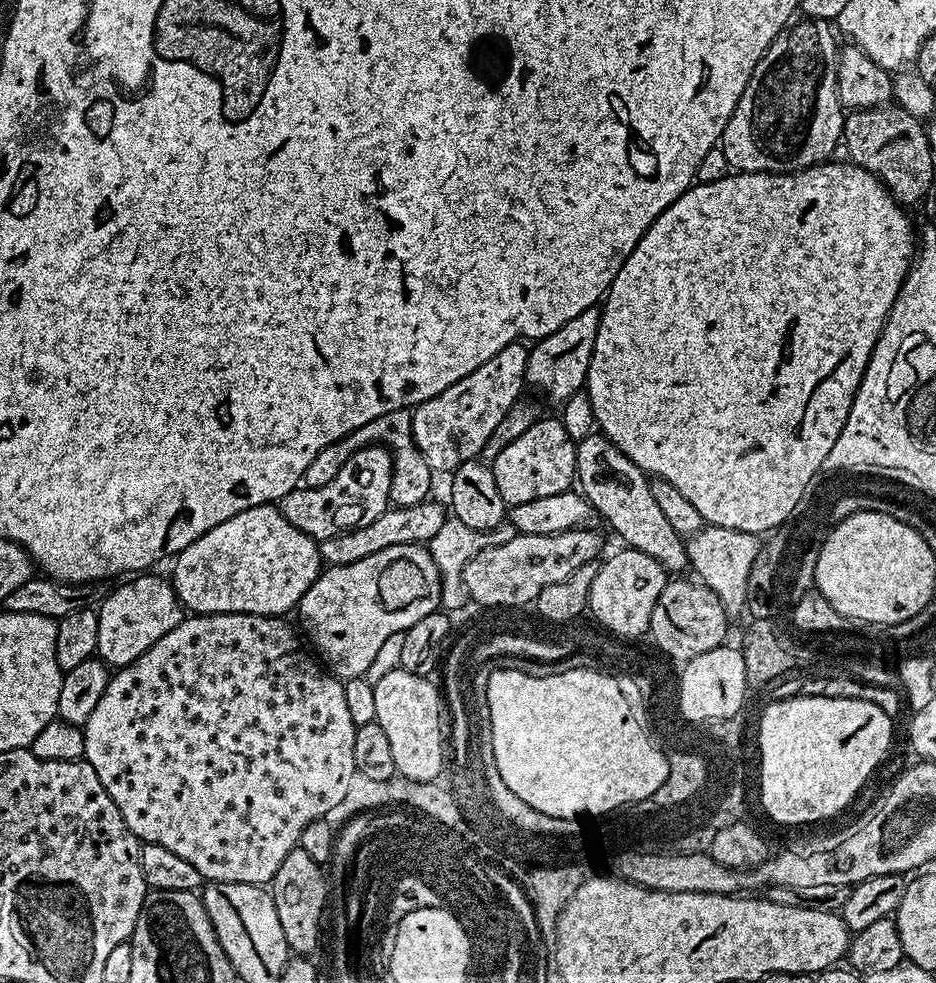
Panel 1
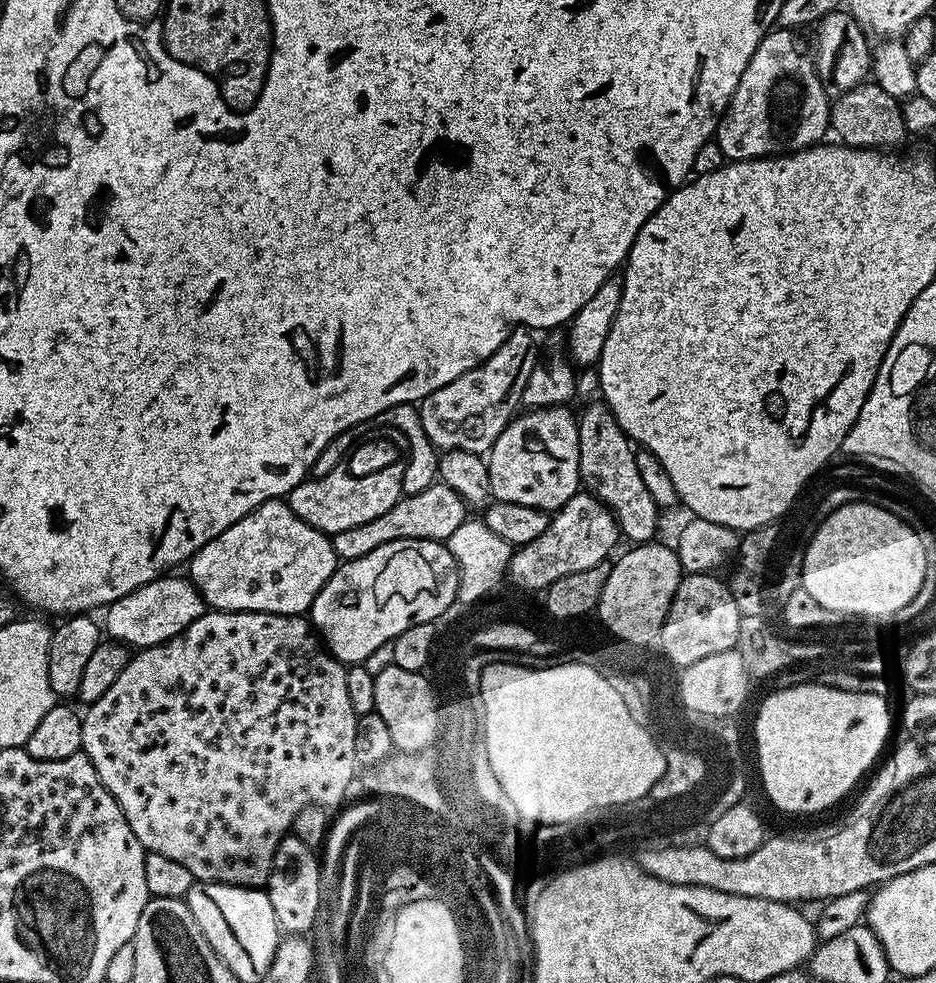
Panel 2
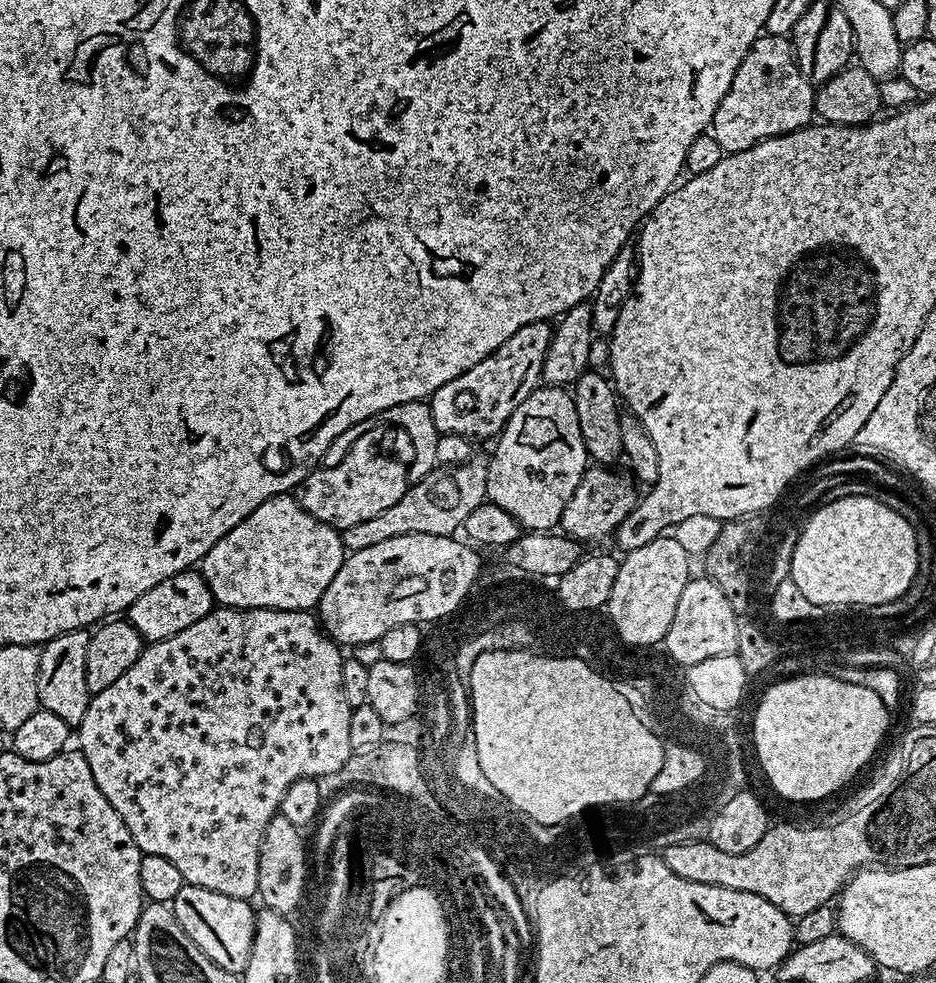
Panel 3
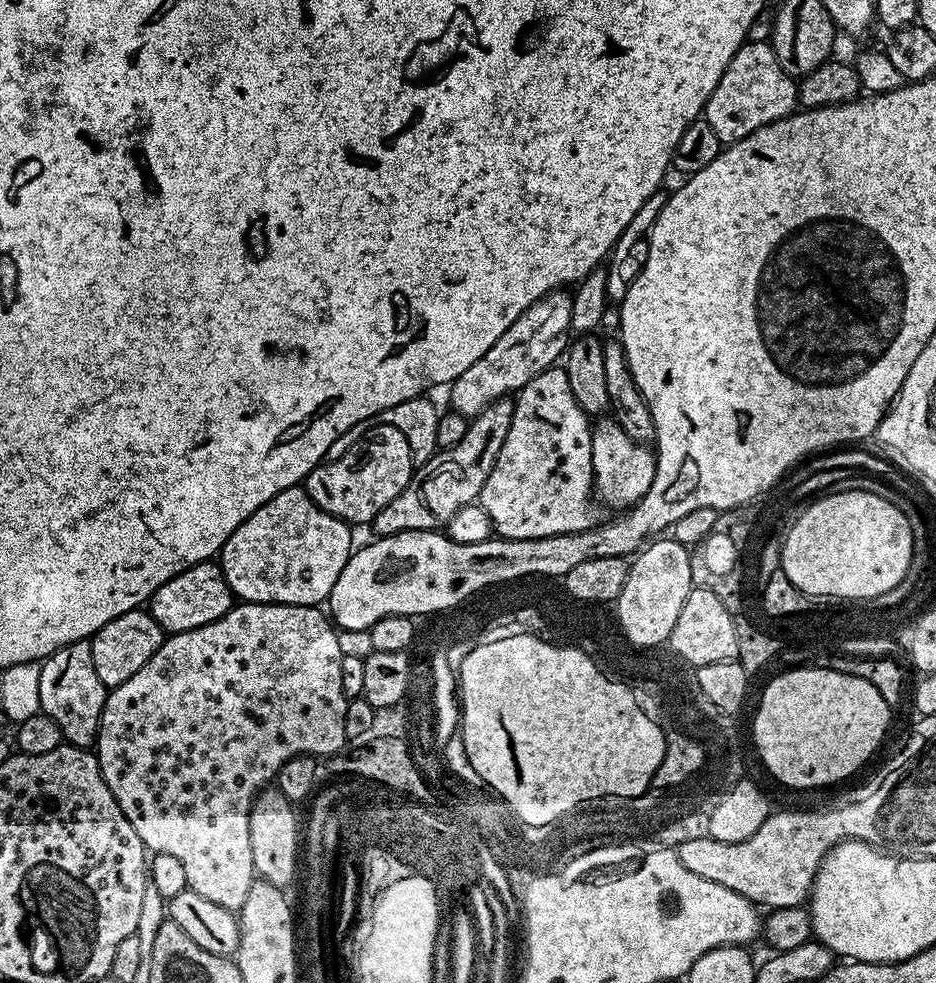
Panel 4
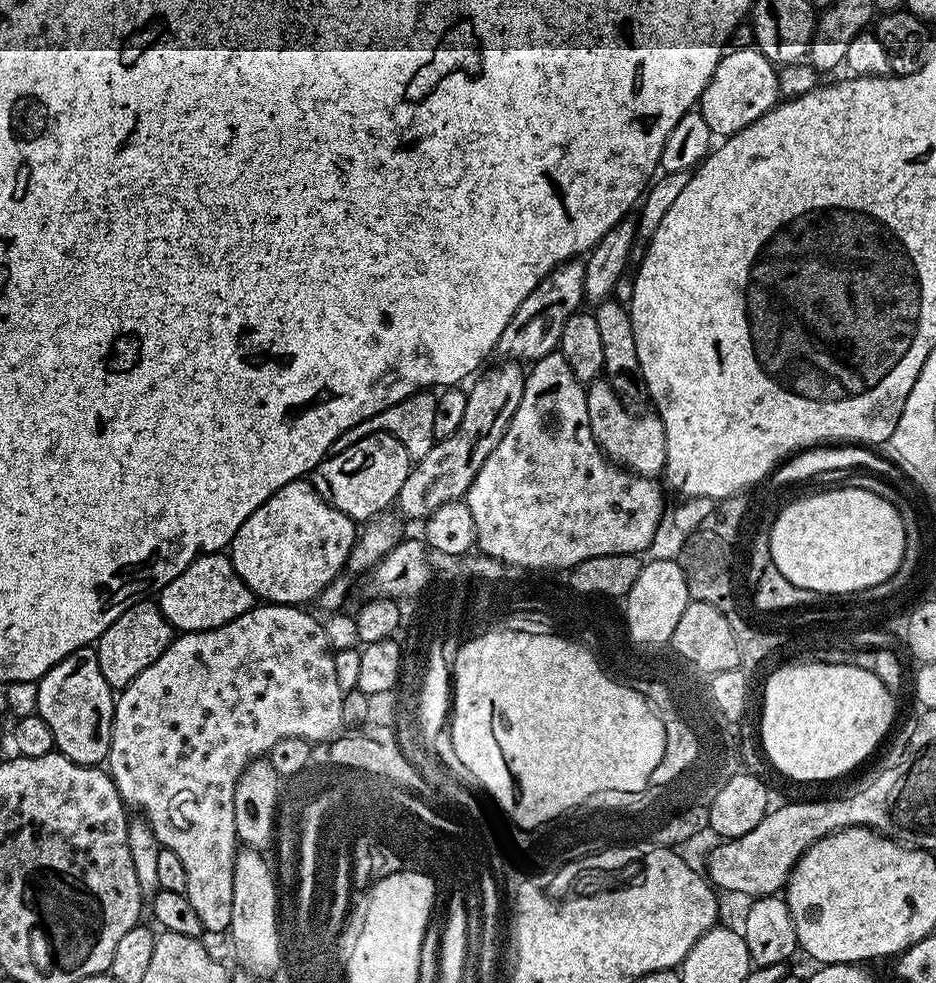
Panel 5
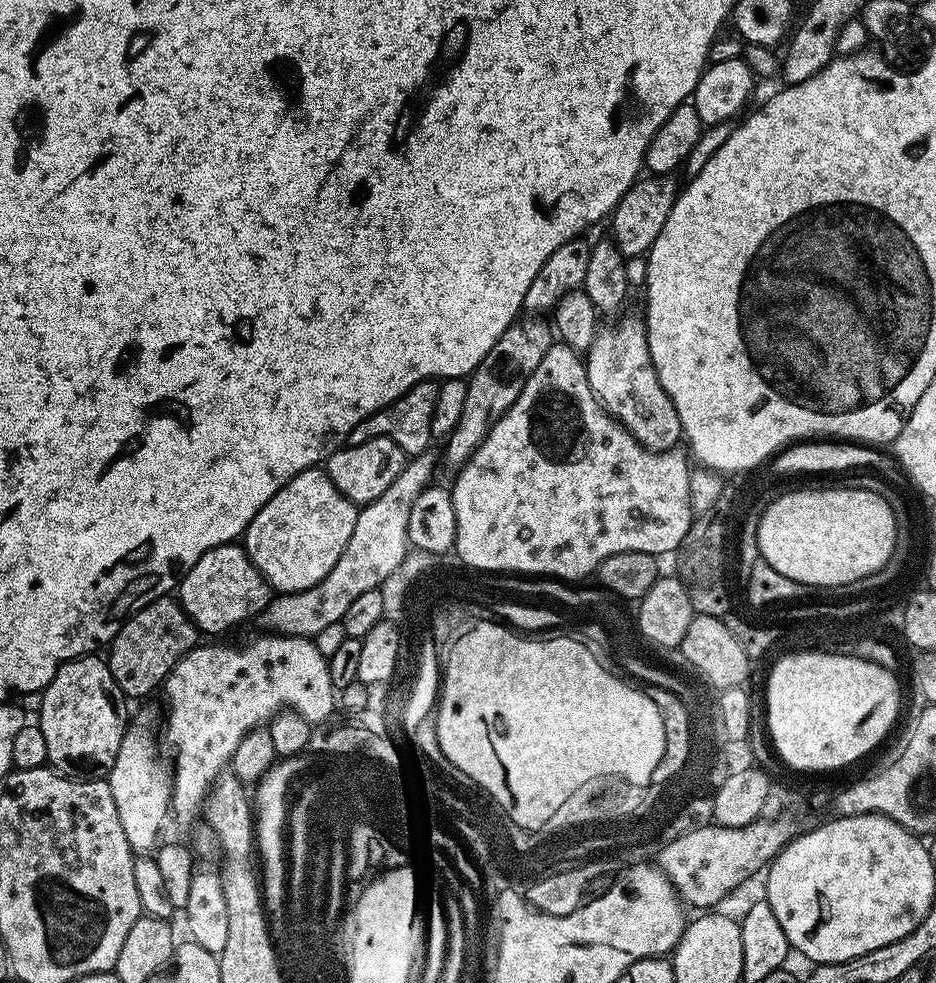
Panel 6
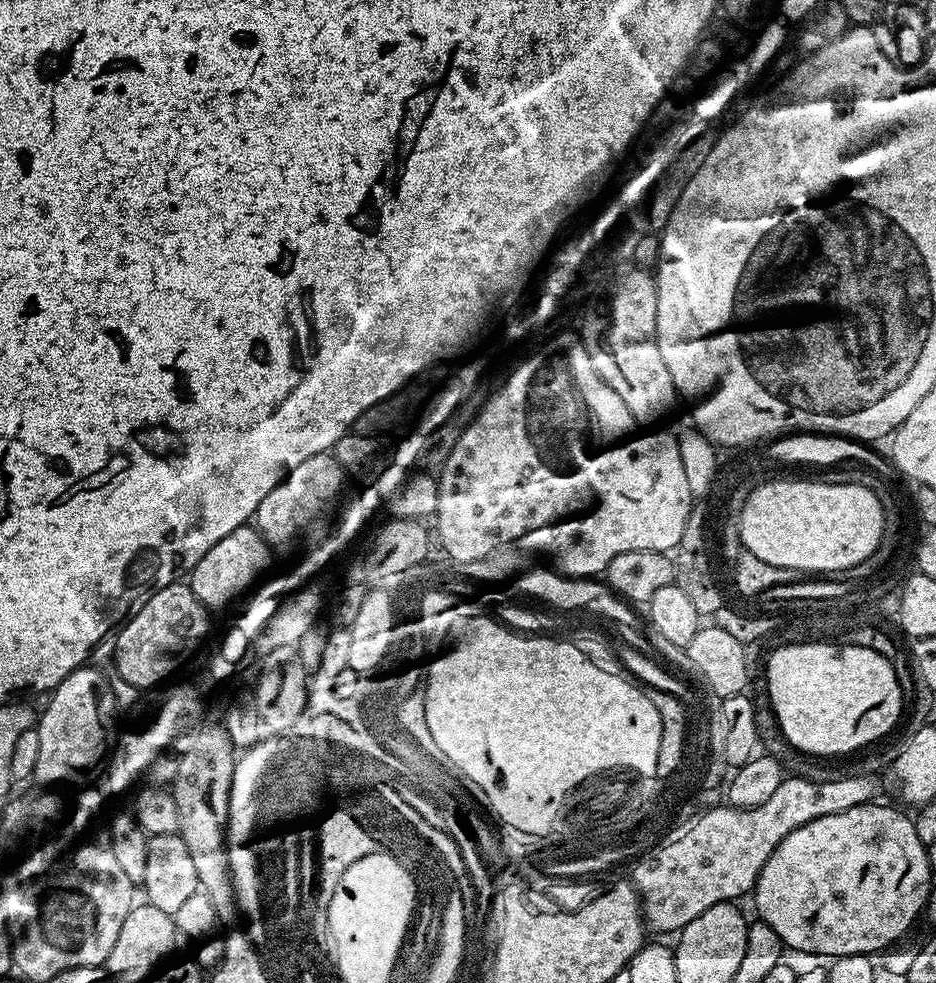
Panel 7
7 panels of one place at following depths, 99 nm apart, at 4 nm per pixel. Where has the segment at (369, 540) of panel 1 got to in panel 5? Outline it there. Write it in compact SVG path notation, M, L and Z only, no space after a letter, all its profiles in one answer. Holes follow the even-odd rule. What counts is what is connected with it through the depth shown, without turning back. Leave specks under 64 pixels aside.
M520 362L496 363L500 364L494 365L489 372L481 371L471 381L472 388L467 389L466 410L458 430L454 430L450 438L437 440L426 458L413 463L412 473L406 482L402 482L395 507L400 508L399 515L405 521L423 522L438 510L438 506L467 497L470 482L474 482L478 470L482 470L482 462L486 462L486 458L490 458L490 450L502 442L502 434L506 434L506 426L510 426L510 418L514 418L514 410L518 410L518 402L522 402L526 368Z

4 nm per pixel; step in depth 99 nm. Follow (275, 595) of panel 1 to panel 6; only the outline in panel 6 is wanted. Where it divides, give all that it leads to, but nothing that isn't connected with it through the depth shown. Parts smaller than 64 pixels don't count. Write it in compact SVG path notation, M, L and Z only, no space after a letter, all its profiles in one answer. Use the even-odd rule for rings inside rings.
M323 467L307 468L290 478L290 482L254 514L244 530L242 547L250 562L264 575L269 589L280 594L301 592L320 584L322 578L334 570L334 562L342 558L342 550L346 550L346 542L350 542L350 534L354 534L357 511L357 505L330 482Z

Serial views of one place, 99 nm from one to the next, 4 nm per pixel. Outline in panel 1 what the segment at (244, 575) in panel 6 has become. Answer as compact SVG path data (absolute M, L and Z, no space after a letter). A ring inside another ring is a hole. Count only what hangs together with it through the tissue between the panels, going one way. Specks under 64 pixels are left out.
M136 574L125 579L104 601L99 601L100 608L96 612L98 618L98 642L96 656L113 669L119 670L132 664L158 638L170 634L174 626L185 619L186 609L176 597L171 579L156 574Z

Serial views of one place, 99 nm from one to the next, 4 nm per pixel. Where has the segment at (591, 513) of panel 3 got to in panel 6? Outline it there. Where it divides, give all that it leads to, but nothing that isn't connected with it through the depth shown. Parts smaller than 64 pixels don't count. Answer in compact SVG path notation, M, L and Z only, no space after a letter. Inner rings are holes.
M643 315L623 316L608 322L605 328L603 325L597 331L592 345L589 346L586 353L588 385L596 399L599 400L600 405L613 418L619 420L639 444L655 452L665 452L677 447L682 440L678 410L674 410L674 402L670 402L666 390L662 390L662 386L658 382L658 374L654 370L654 362L650 358L648 327L644 325Z

